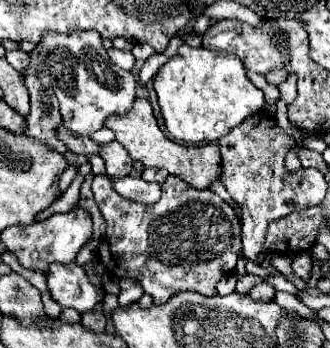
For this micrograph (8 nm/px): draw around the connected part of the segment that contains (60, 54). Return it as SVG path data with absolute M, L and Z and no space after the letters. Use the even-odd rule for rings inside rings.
M96 31L72 33L72 37L60 37L60 35L44 37L44 41L38 43L38 49L30 53L30 67L24 71L24 75L28 73L40 73L44 85L54 89L62 111L62 125L72 133L80 133L80 135L92 135L104 127L108 117L128 113L136 99L136 77L130 71L124 71L110 61L106 49L102 47L102 39Z

